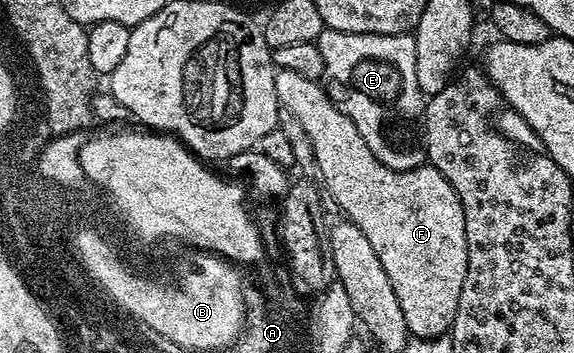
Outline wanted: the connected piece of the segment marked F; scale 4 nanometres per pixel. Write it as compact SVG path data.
M278 69L274 74L276 95L279 106L287 108L296 115L296 120L304 127L312 143L315 153L316 173L322 176L321 184L326 184L325 192L343 209L345 216L360 231L364 231L368 243L372 243L372 251L376 251L380 259L380 267L384 267L384 275L388 275L388 283L392 283L392 291L396 291L396 300L400 303L400 311L404 311L406 332L410 337L444 337L456 319L456 307L460 307L460 291L464 287L464 275L468 271L468 239L464 235L464 207L448 179L440 175L440 171L429 163L423 163L412 171L396 171L389 169L354 132L352 119L344 115L332 103L325 88L312 79L304 79L304 75L296 75L296 71Z

